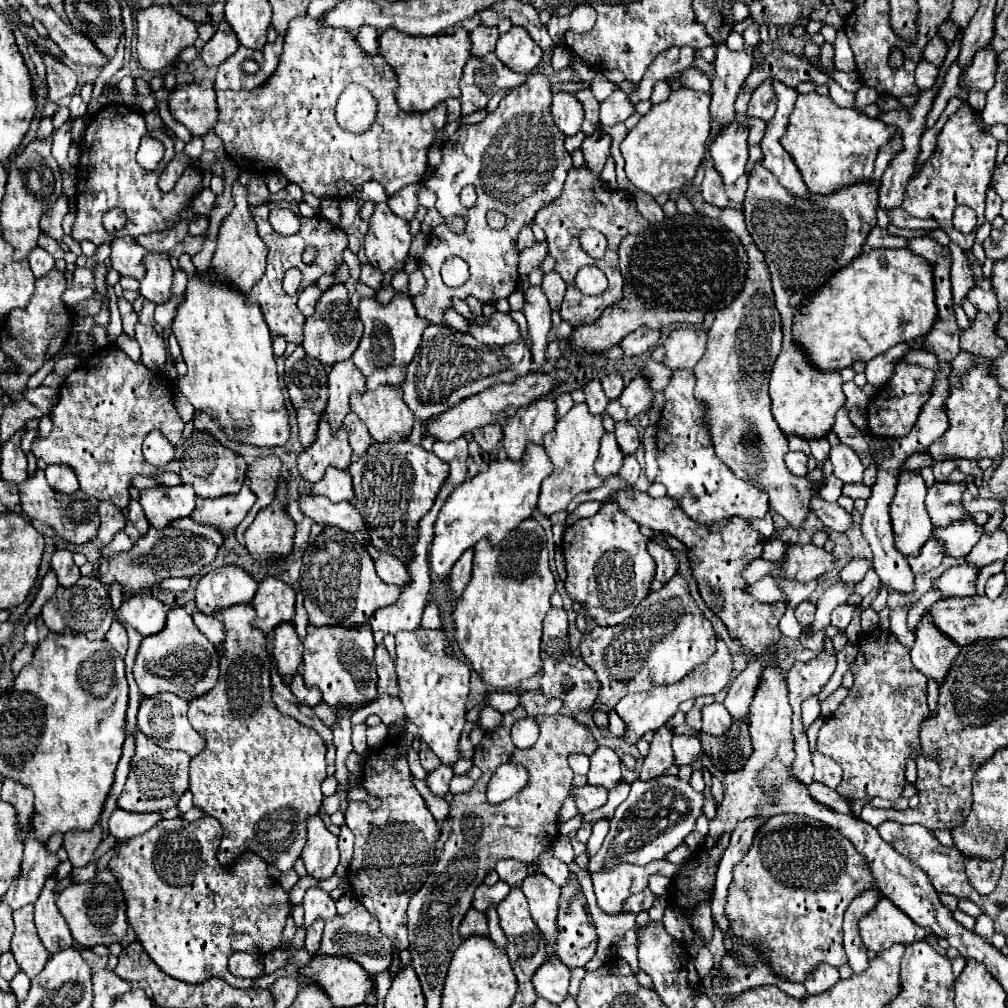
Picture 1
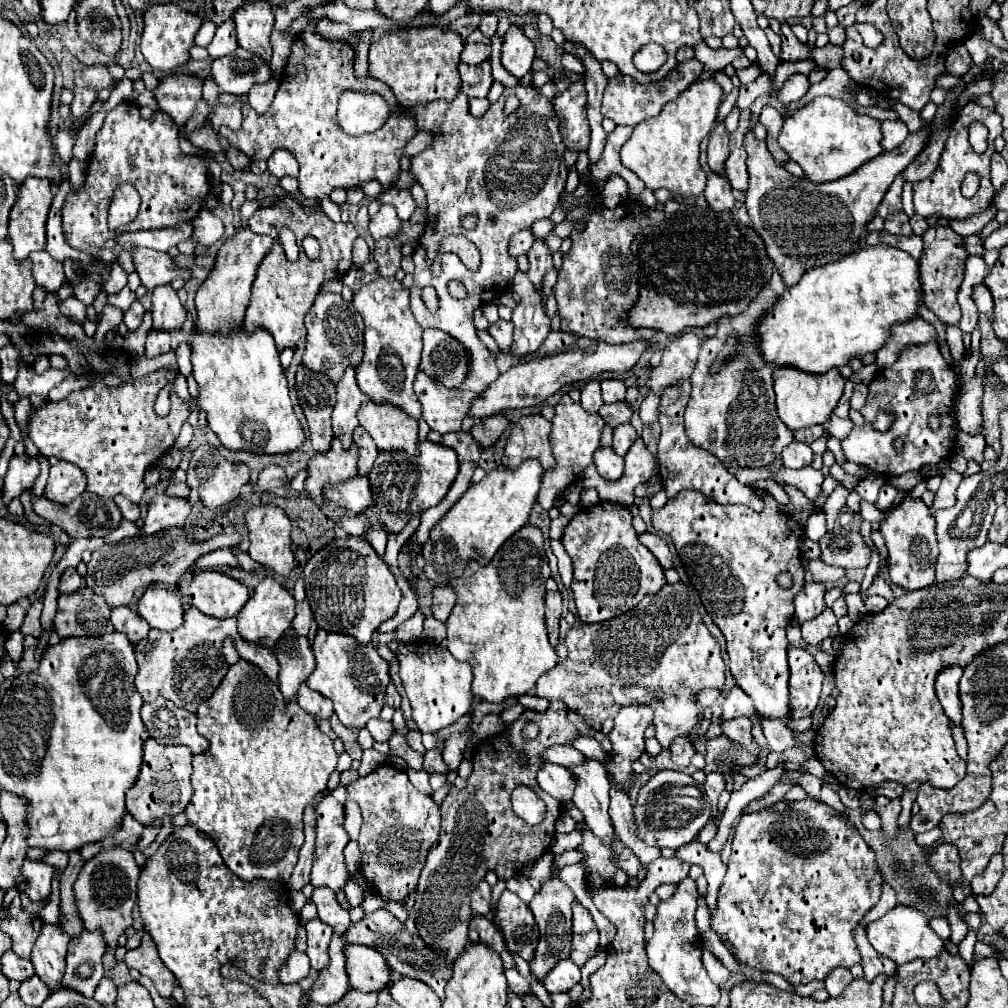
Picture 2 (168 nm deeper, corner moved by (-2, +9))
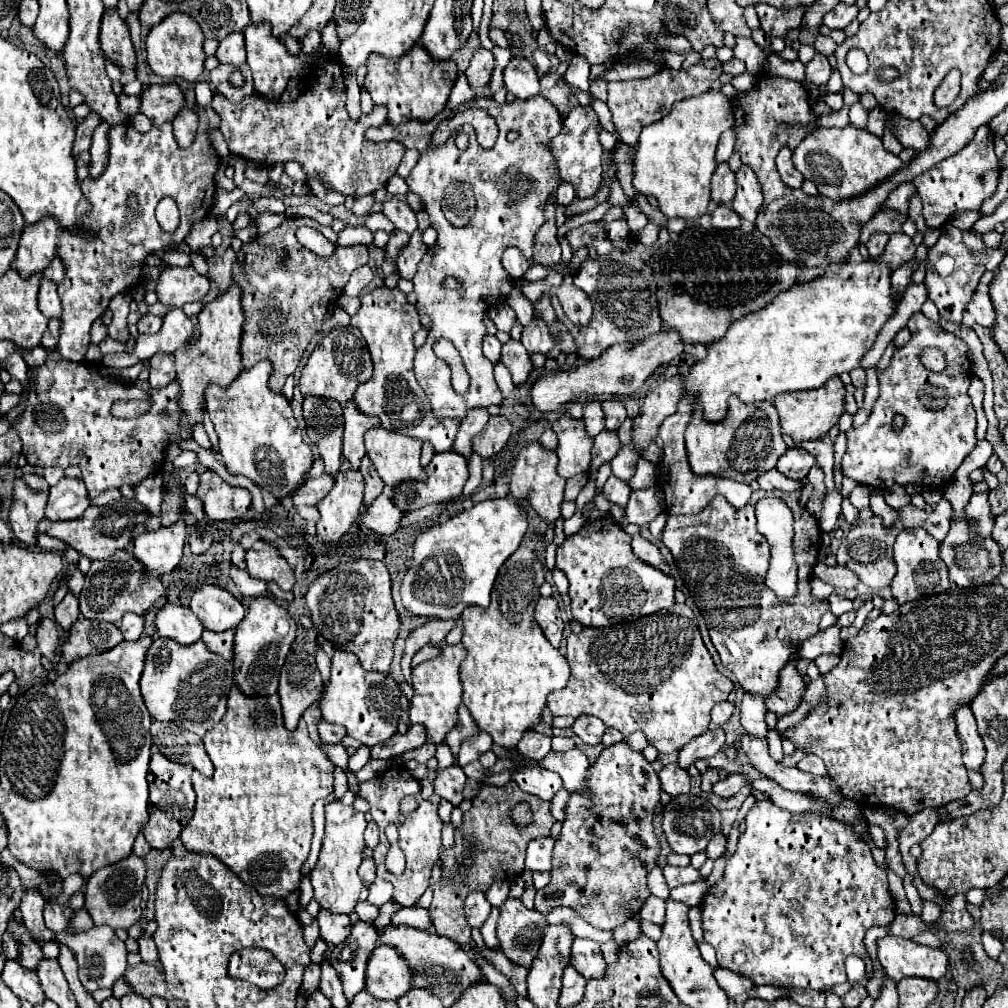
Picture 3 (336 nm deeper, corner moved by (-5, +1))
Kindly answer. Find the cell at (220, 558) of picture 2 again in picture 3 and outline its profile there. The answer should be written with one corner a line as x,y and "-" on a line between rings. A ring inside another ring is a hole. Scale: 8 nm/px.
232,566
232,568
230,568
230,576
232,576
236,588
238,588
244,596
252,596
252,598
256,598
256,596
268,592
266,582
250,578
250,574
246,574
246,570
238,570
236,566

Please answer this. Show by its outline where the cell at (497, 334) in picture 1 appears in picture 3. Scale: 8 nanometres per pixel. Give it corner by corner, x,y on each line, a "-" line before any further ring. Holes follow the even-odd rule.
510,340
502,346
502,364
510,370
514,386
524,384
528,380
528,374
532,372
530,356
522,346
522,342
516,342
516,340

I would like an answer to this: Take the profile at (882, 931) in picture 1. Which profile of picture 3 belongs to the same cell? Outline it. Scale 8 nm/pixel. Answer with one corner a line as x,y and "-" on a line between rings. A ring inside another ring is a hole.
896,936
878,940
878,960
894,982
910,976
940,980
948,968
948,956
942,948
918,946
912,940

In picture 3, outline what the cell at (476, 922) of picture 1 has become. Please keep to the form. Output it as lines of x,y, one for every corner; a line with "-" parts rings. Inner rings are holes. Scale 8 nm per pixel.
472,930
472,940
476,942
478,950
512,982
514,990
518,992
518,996
526,996
526,974
528,974
528,968
524,966
514,966
514,962
510,962
502,952
492,952
484,946
484,940
482,940
482,934
480,930

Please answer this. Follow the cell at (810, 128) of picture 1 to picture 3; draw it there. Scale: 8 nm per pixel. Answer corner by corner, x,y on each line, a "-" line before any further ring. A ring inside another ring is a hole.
856,126
820,128
812,132
798,144
792,154
792,162
806,180
816,184
822,196
834,202
858,198
904,168
904,162
898,156
884,150
878,136

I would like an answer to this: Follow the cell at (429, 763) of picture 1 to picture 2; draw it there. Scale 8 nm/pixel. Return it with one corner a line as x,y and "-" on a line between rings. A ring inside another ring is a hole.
433,748
433,750
427,750
425,752
425,760
423,760
423,770
425,772
441,772
441,774
447,774
447,766
443,764
443,758
441,758
441,750
439,748

